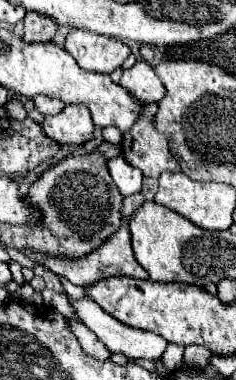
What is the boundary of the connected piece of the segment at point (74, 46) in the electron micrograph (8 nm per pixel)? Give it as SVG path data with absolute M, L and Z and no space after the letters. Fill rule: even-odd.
M80 30L68 34L64 50L72 52L72 58L82 70L98 74L112 74L130 56L130 48L116 38Z

